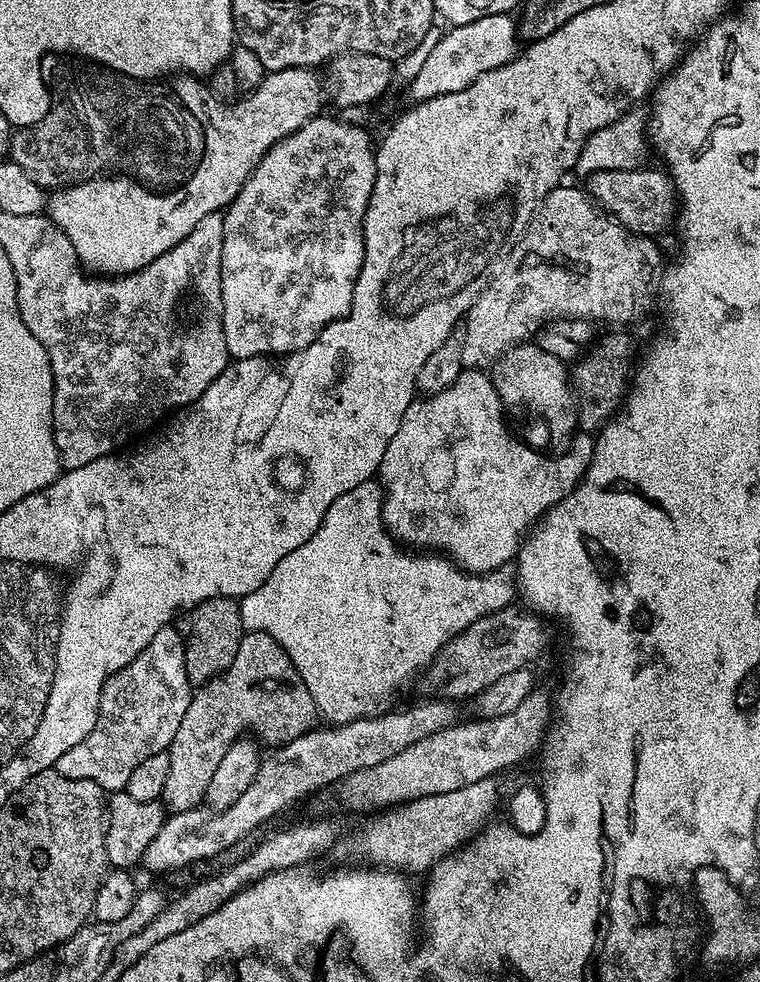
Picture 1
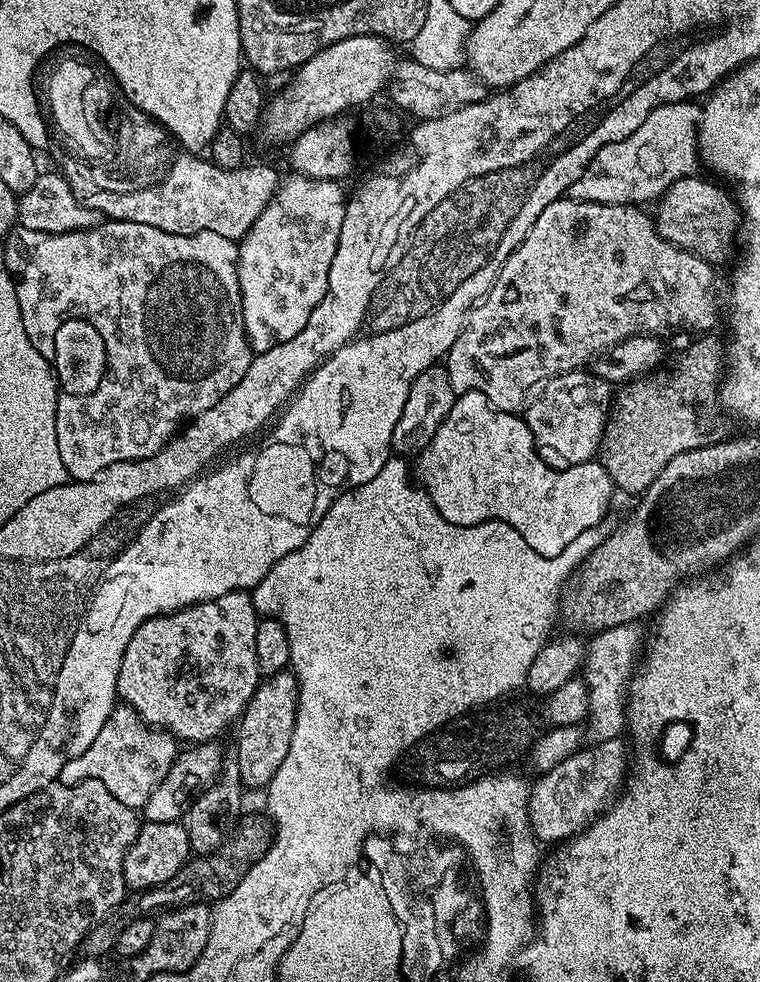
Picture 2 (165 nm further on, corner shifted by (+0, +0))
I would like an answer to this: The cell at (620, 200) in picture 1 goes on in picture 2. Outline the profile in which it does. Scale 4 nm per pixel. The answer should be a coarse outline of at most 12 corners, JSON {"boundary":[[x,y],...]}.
{"boundary":[[700,174],[654,212],[666,242],[719,266],[742,228],[739,204]]}

